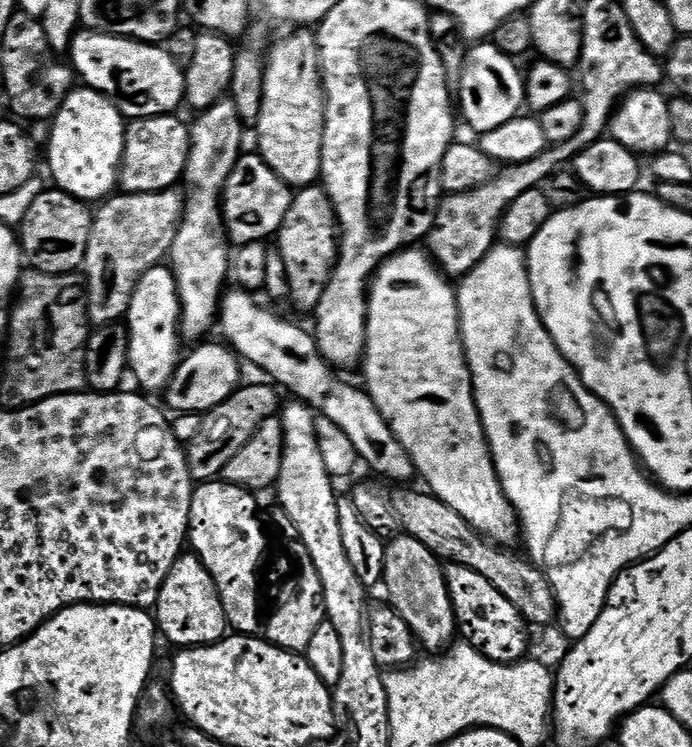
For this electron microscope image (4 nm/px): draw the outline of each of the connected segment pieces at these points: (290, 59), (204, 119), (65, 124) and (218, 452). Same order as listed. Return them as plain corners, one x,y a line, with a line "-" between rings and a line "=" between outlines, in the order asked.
292,30
285,40
267,49
264,62
264,101
262,114
254,126
258,155
274,170
289,188
299,190
320,180
322,138
324,137
324,76
320,72
320,47
316,32
=
225,98
219,100
218,103
213,108
208,108
206,111
199,113
195,117
196,125
193,123
190,128
190,143
188,145
188,164
184,167
184,175
182,177
183,183
186,185
188,183
188,192
183,193
184,197
184,217
180,219
180,225
176,231
176,237
172,243
172,250
170,253
170,267
172,272
176,276
176,285
178,286
178,294
180,295
180,331
182,333
183,339
196,340
199,341
201,338
199,336
204,336
208,332
208,327
215,325
218,320
218,313
220,311
220,302
226,291
226,285
224,283
229,283
230,280
230,241
228,239
228,230
224,226
224,210
222,207
222,197
224,194
224,187
226,182
230,178
230,174
234,170
236,161
240,159
242,155
242,149
240,149
240,143
244,140
244,132
246,132
245,125
240,123
238,118
238,110
234,110
234,102
230,98
=
73,87
52,117
50,127
48,168
52,171
51,183
85,202
103,202
113,195
120,183
126,127
126,118
116,109
116,103
93,88
=
245,383
237,388
234,394
230,394
226,402
214,406
214,410
203,413
198,434
186,444
188,469
193,481
215,481
223,473
226,462
230,462
230,458
234,458
234,454
238,454
238,450
242,450
242,446
246,446
250,438
254,438
254,434
258,434
258,426
262,426
266,418
275,416
281,411
281,393
271,383
263,383

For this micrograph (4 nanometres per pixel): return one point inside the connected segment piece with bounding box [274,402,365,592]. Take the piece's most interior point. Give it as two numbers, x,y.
309,499

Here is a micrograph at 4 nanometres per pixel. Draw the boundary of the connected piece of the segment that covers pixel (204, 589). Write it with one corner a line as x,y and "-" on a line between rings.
181,554
170,566
166,582
162,582
158,602
154,609
154,619
159,631
180,648
200,648
203,644
216,644
229,635
230,629
222,598
210,570
195,554

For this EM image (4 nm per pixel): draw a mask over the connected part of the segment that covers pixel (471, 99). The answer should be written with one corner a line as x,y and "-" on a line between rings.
480,42
469,47
468,57
462,70
462,94
458,98
458,108
464,111
464,120
476,131
483,134
498,130
521,115
525,107
524,76
516,69
517,61
502,54
491,42

